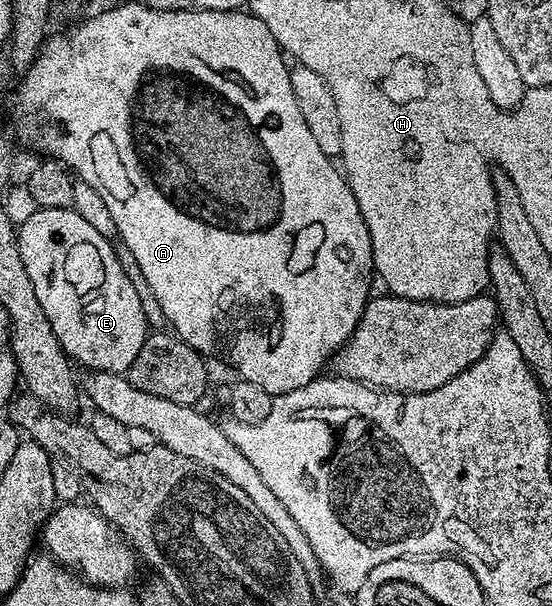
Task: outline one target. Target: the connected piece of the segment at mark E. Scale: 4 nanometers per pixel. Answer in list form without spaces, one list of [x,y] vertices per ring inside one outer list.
[[[72,207],[32,209],[25,217],[24,224],[19,224],[16,236],[18,249],[22,253],[22,265],[26,265],[26,273],[30,273],[30,281],[34,284],[34,297],[38,297],[38,305],[42,305],[50,321],[54,337],[58,337],[62,349],[73,364],[80,366],[81,363],[88,367],[84,369],[92,371],[127,372],[134,357],[138,357],[138,349],[142,349],[150,328],[142,309],[142,301],[138,297],[136,283],[120,264],[120,259],[112,248],[113,240],[102,237]]]

